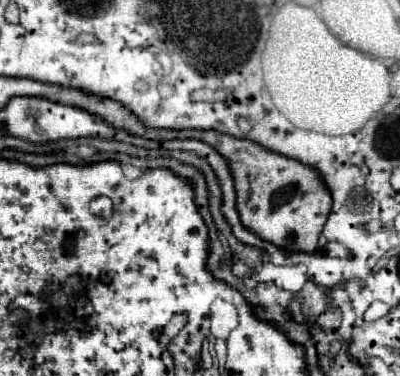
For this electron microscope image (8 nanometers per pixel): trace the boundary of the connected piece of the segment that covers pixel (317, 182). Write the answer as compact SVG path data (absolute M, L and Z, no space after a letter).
M79 91L79 97L71 99L71 105L81 107L89 113L101 115L107 123L127 129L133 135L147 137L147 139L201 139L215 147L231 167L231 173L235 177L235 189L237 189L237 209L241 215L241 221L245 227L255 231L261 239L275 243L281 249L287 251L315 251L323 225L331 213L331 193L319 175L317 169L303 165L297 159L279 155L275 151L269 151L261 147L255 141L249 139L237 139L225 133L217 133L213 129L149 129L125 109L125 105L117 105L117 101L109 101L109 97L97 97L93 93Z

